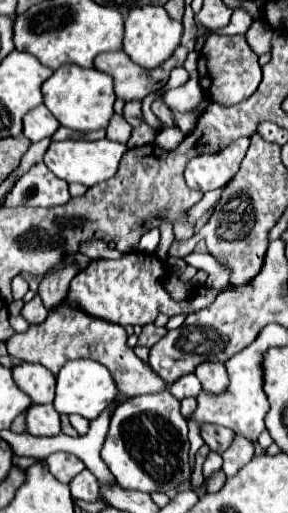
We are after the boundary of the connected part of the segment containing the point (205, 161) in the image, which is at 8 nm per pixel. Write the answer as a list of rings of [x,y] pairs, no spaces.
[[[240,137],[218,153],[206,153],[194,157],[184,172],[187,185],[192,189],[200,189],[202,193],[224,185],[238,173],[240,161],[248,151],[248,145],[250,137]]]

